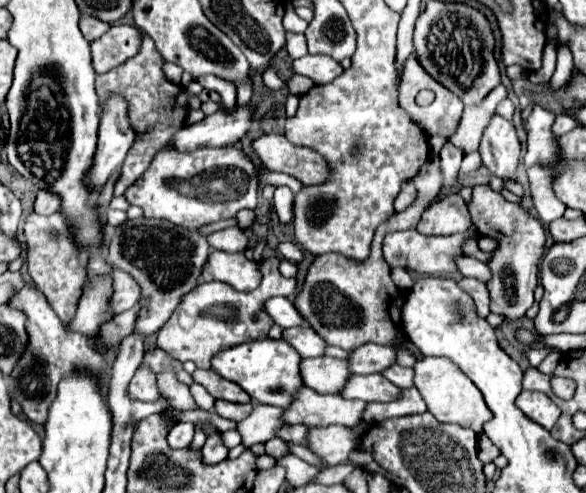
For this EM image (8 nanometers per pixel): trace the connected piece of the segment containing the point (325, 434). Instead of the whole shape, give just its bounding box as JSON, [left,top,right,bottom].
[308,426,358,468]

